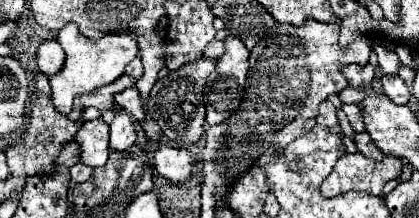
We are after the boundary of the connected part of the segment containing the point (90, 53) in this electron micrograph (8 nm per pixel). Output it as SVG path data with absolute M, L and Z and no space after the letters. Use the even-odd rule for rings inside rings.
M67 23L61 31L59 31L59 43L65 51L65 65L63 71L59 71L57 75L49 77L51 79L51 91L53 91L53 103L55 107L69 115L71 113L71 105L75 95L81 93L91 93L97 87L103 87L107 83L113 83L115 79L119 79L125 73L125 67L137 57L139 49L137 49L137 37L131 33L123 33L123 35L105 35L101 39L89 39L85 37L75 23Z

